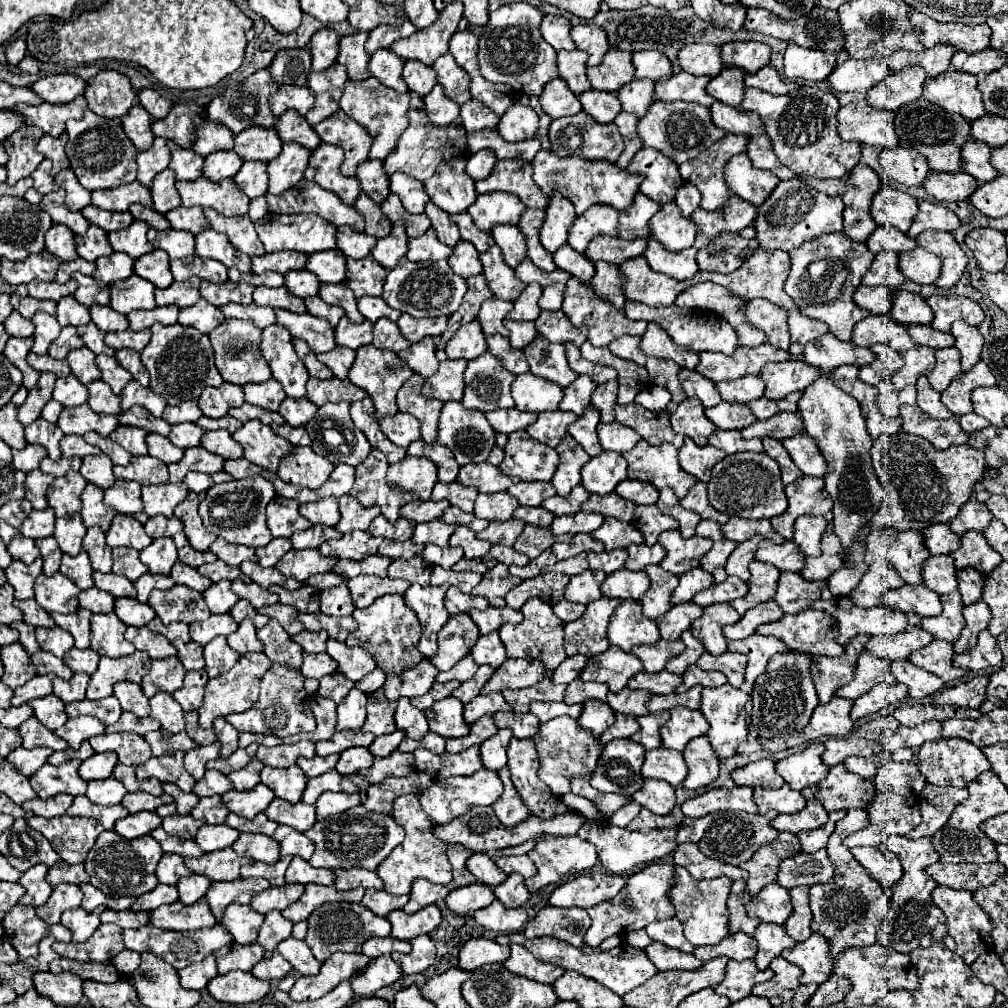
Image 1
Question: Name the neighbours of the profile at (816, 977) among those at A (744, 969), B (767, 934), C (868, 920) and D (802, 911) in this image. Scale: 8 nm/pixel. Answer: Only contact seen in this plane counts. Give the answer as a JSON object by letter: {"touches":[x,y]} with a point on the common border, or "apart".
{"A":"apart","B":{"touches":[787,948]},"C":{"touches":[828,942]},"D":{"touches":[804,939]}}

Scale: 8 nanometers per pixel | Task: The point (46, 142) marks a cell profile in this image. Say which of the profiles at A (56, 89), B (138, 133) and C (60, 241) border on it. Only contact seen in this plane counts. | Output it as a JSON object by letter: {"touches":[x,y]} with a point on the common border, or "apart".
{"A":"apart","B":"apart","C":"apart"}

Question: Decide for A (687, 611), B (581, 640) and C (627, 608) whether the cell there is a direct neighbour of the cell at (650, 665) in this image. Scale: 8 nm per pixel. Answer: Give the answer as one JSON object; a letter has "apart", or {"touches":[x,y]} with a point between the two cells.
{"A":{"touches":[670,640]},"B":"apart","C":{"touches":[645,644]}}

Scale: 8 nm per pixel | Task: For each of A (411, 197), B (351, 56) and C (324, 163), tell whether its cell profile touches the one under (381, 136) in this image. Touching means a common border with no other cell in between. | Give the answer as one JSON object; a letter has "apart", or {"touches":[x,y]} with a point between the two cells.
{"A":"apart","B":{"touches":[359,80]},"C":"apart"}

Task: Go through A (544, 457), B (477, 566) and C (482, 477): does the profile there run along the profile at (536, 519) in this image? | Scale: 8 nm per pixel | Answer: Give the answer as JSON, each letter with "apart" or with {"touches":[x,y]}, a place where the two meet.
{"A":"apart","B":"apart","C":"apart"}

